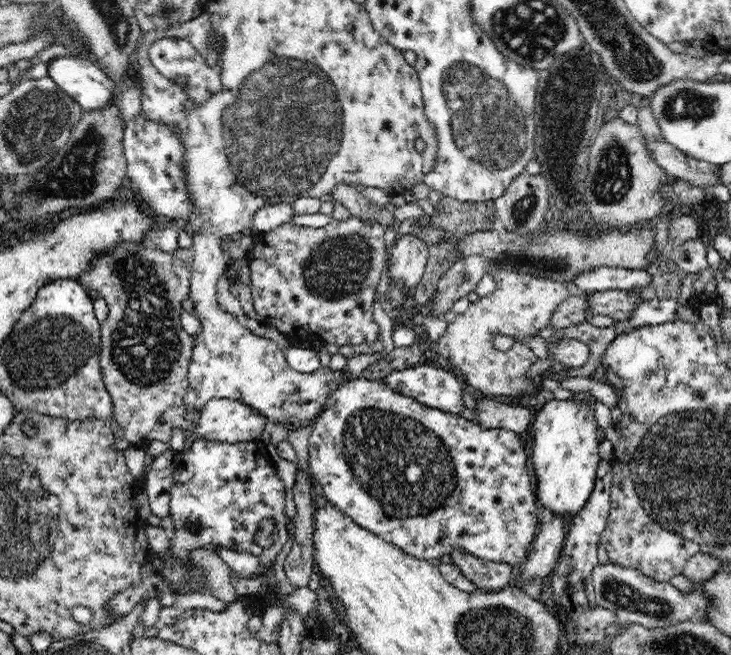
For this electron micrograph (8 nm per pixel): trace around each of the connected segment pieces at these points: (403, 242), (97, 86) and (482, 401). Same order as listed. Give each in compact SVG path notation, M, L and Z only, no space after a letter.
M412 232L400 236L393 245L388 266L389 280L402 280L404 288L414 288L425 273L430 247Z
M70 54L49 60L47 76L84 111L107 107L114 94L115 84L107 72L88 59Z
M475 394L475 396L478 398L476 405L477 418L479 418L479 425L483 429L505 428L509 431L516 431L519 433L530 428L535 412L527 403L504 404L502 402L497 402L489 396L480 394Z

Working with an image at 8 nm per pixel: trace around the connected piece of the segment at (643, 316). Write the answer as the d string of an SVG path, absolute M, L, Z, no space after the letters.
M672 299L642 301L628 320L614 322L615 332L620 335L628 333L634 328L676 321L696 324L696 311L695 308L681 305L678 301Z

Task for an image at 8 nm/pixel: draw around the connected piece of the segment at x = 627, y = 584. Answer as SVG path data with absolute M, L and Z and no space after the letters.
M598 563L591 574L595 602L615 612L619 624L636 623L646 628L667 627L685 620L706 621L709 600L701 592L678 590L671 582L658 582L635 568Z

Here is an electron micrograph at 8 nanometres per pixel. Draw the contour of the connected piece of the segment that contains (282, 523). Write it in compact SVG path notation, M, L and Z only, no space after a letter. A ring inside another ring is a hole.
M202 437L192 441L183 453L182 470L176 470L176 474L173 474L176 480L173 480L169 491L169 516L173 518L174 529L165 560L171 560L181 568L198 574L197 568L202 566L191 562L190 551L200 547L216 553L215 546L221 546L258 556L264 569L255 577L256 580L266 582L264 577L269 566L274 563L282 546L288 542L288 531L284 512L286 488L274 471L264 443L260 440L221 443ZM262 520L272 520L274 524L268 530L276 534L255 534L256 530L262 530ZM188 522L199 522L196 536L192 535Z

